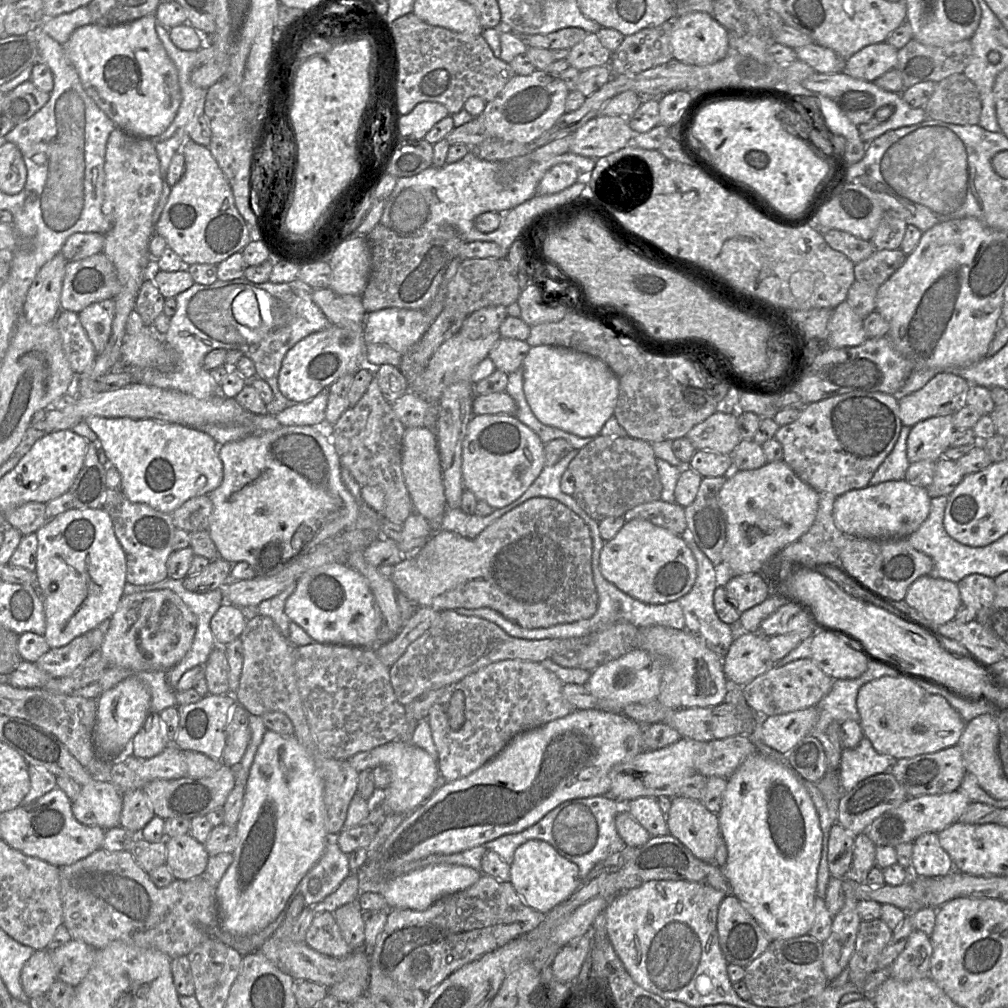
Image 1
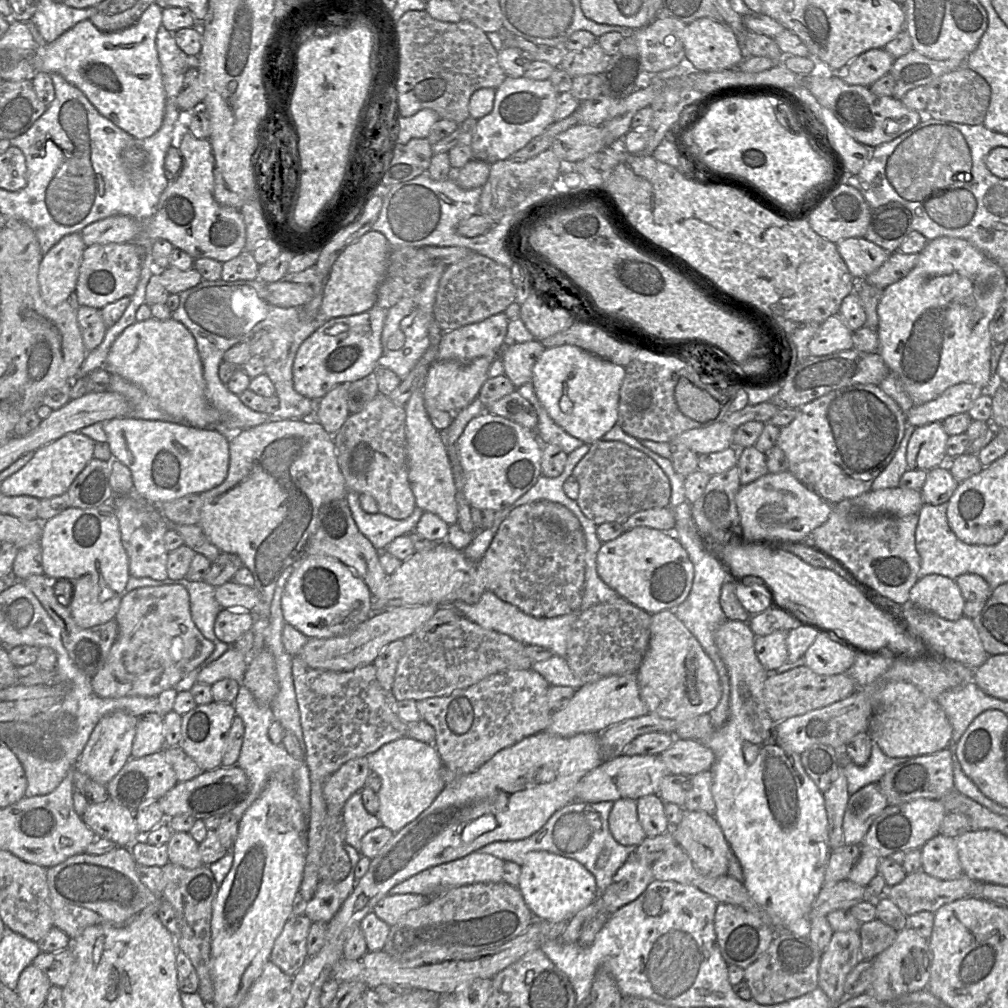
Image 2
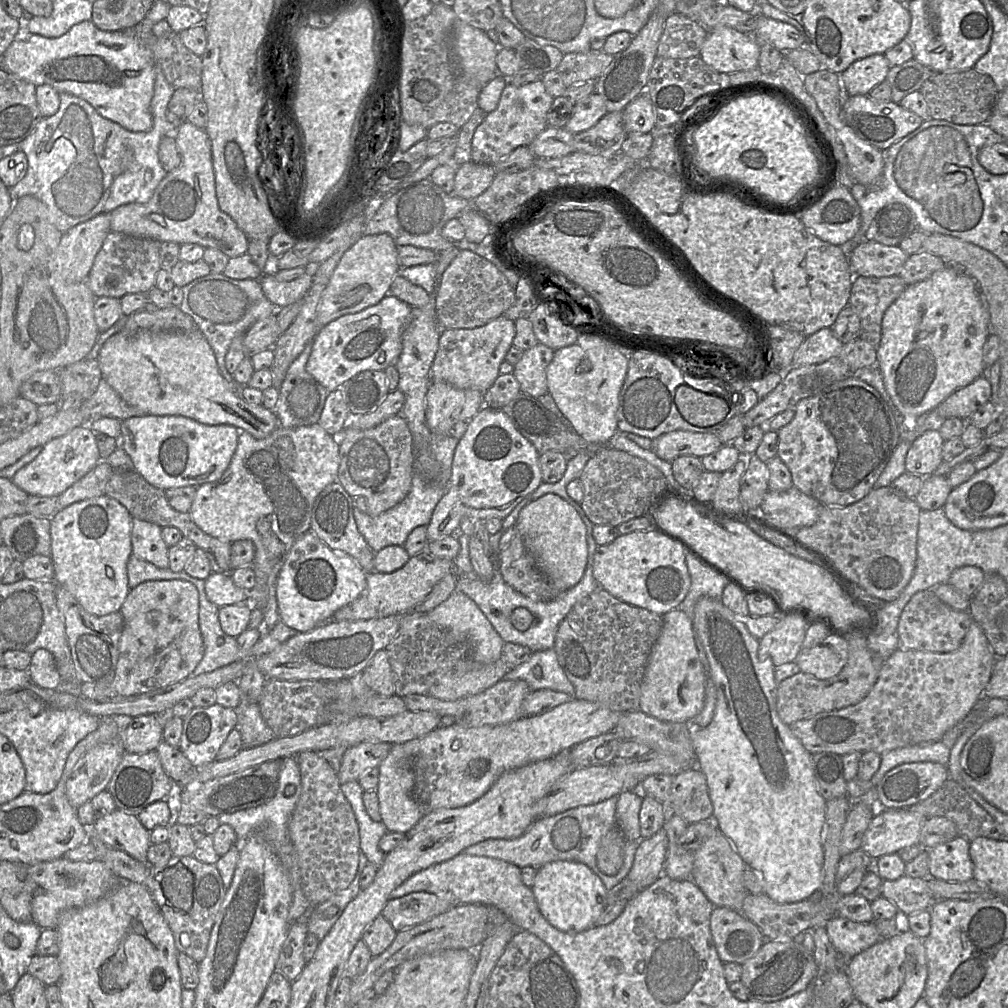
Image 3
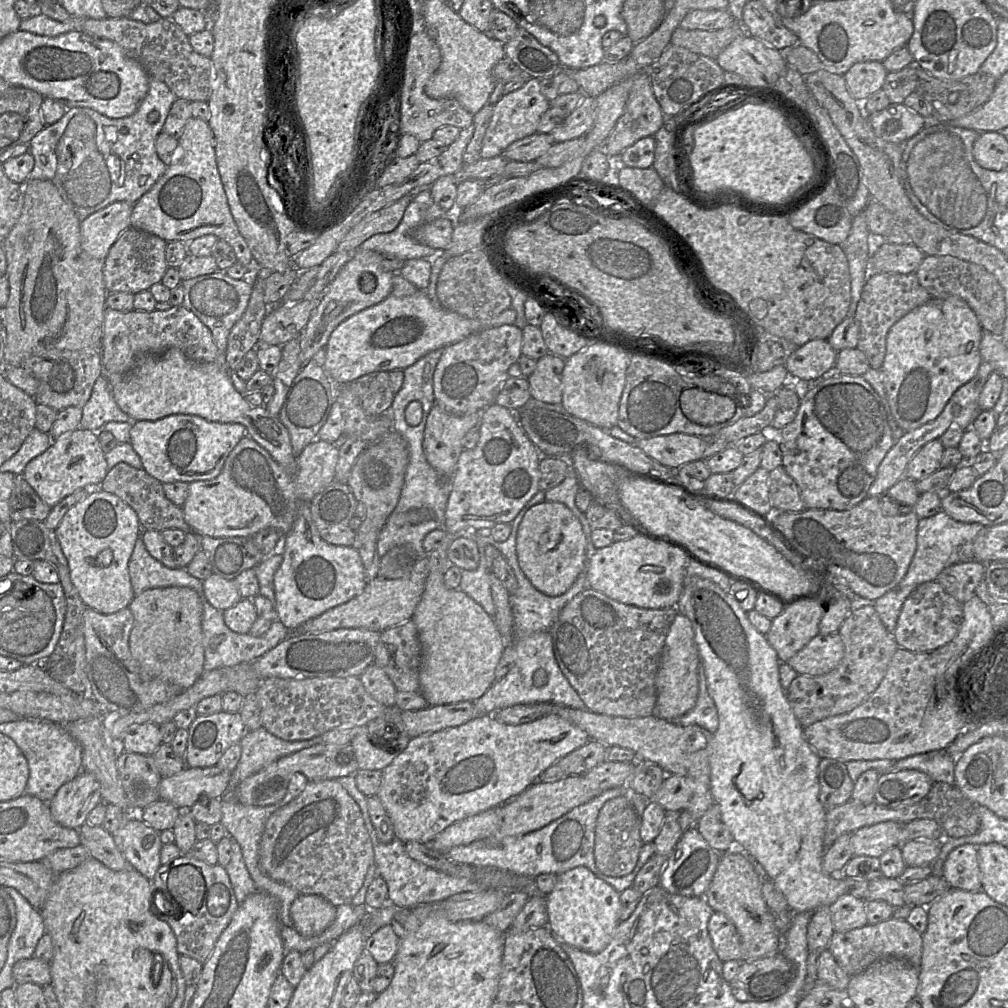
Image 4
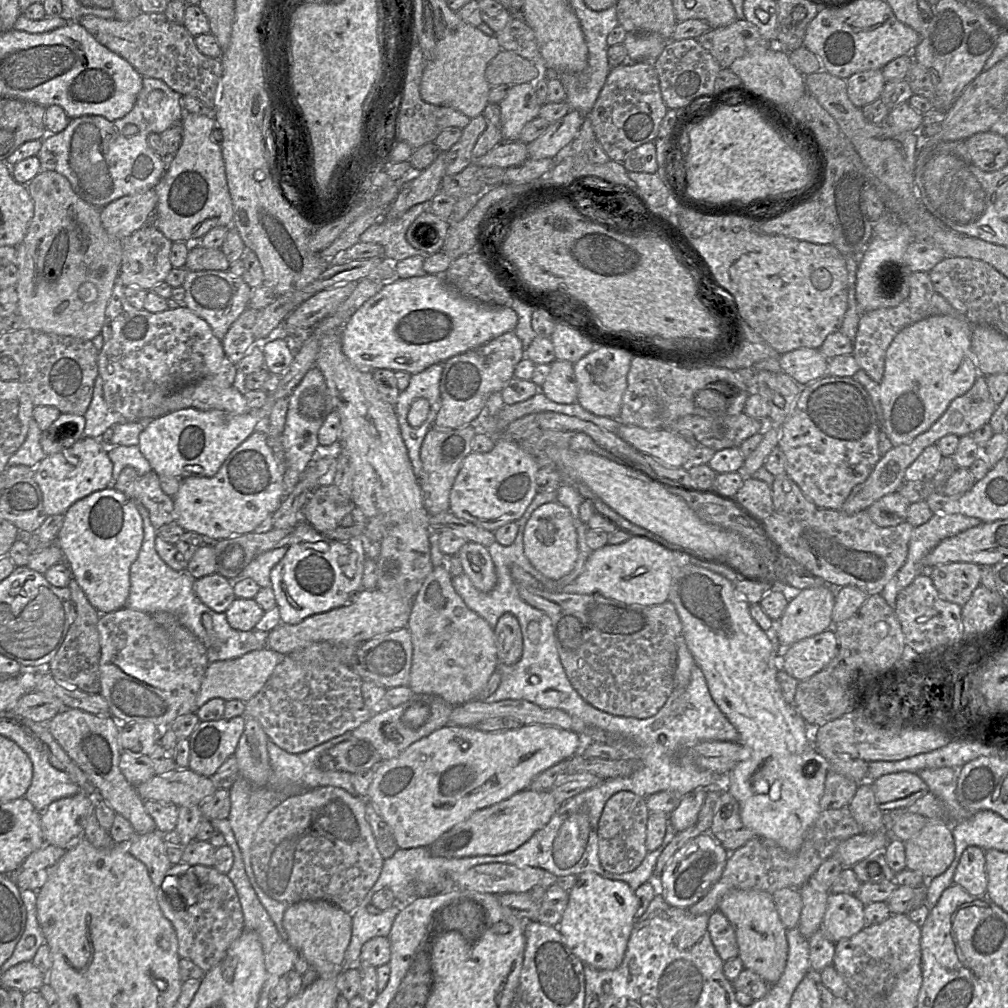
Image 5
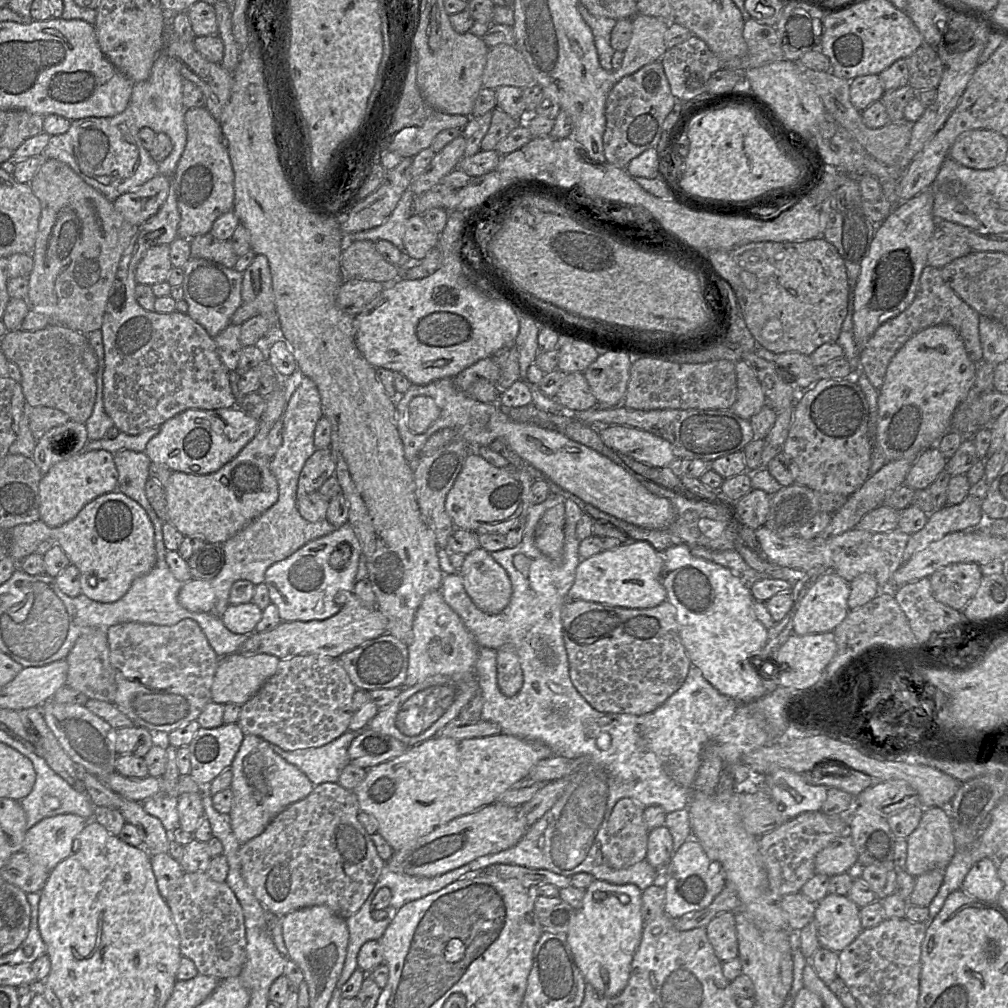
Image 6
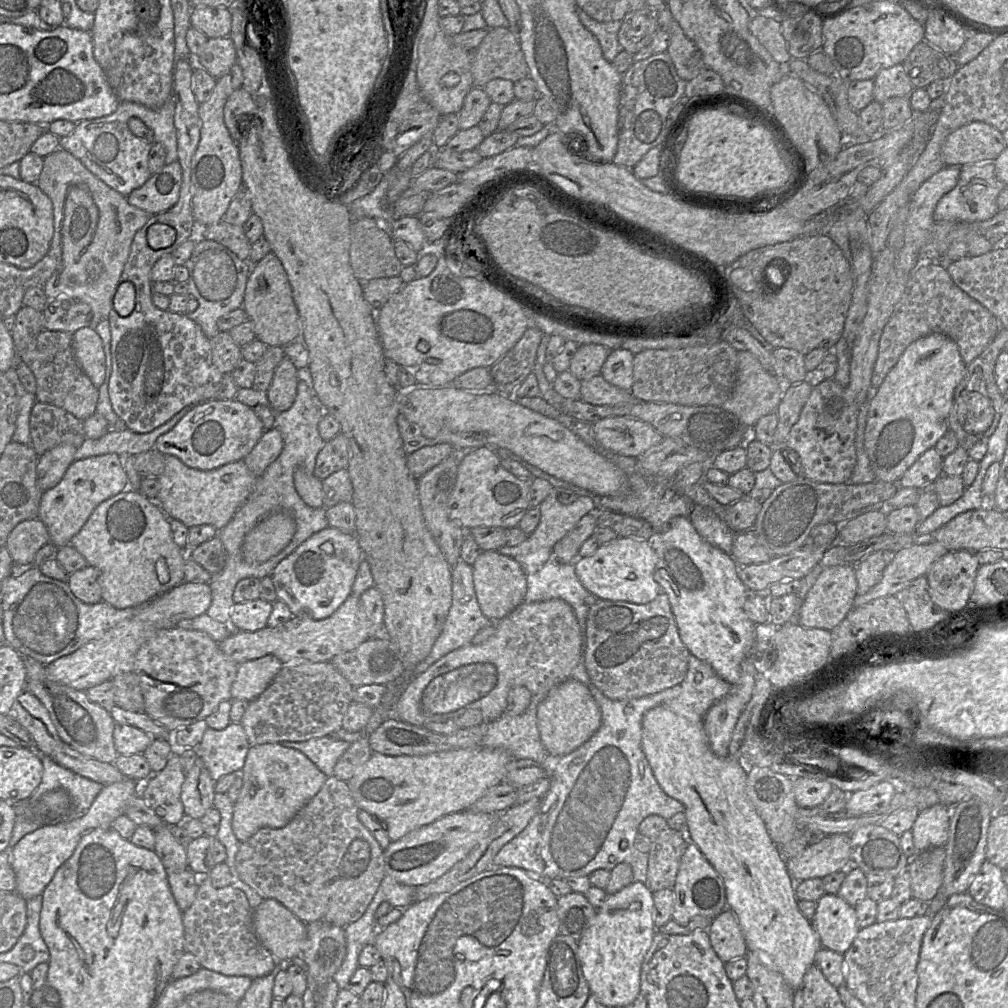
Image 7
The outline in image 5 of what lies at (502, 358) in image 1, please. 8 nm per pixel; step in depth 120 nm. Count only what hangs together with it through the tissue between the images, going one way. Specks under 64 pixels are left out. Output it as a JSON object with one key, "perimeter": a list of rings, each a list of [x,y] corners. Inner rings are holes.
{"perimeter":[[[556,359],[550,364],[549,375],[539,391],[559,404],[576,403],[578,390],[573,365],[569,361]]]}

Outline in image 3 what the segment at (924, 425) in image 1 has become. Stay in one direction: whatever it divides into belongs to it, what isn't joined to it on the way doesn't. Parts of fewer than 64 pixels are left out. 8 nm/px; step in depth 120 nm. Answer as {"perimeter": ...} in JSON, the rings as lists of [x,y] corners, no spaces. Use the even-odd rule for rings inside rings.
{"perimeter":[[[929,429],[919,435],[909,447],[906,455],[906,472],[920,476],[929,476],[944,462],[942,449],[944,445],[938,430]]]}

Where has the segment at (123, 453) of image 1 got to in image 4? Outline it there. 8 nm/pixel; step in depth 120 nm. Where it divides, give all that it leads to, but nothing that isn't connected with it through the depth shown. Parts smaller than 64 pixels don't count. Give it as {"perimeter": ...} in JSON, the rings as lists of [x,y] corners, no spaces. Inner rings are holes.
{"perimeter":[[[188,414],[132,422],[130,444],[139,455],[143,469],[162,483],[191,483],[216,478],[230,452],[246,435],[242,424],[211,422]]]}

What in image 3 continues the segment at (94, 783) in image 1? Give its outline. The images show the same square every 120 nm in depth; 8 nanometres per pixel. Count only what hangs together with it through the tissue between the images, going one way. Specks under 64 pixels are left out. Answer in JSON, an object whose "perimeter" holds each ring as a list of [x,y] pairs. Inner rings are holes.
{"perimeter":[[[117,808],[97,817],[90,830],[108,846],[124,851],[140,862],[148,863],[147,851],[152,844],[150,831],[136,815]]]}

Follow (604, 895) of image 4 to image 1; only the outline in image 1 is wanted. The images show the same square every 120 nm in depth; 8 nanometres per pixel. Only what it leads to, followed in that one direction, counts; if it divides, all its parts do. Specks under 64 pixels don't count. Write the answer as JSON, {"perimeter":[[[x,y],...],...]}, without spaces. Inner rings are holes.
{"perimeter":[[[529,840],[515,850],[510,864],[509,881],[526,905],[544,914],[566,901],[583,883],[579,877],[578,866],[560,856],[551,845],[542,840]]]}

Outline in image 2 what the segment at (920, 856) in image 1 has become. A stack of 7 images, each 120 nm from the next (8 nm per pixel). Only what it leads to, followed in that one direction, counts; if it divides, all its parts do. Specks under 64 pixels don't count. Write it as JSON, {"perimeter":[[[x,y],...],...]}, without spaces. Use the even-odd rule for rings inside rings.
{"perimeter":[[[939,834],[921,847],[921,854],[921,870],[932,877],[954,880],[964,874],[955,838]]]}

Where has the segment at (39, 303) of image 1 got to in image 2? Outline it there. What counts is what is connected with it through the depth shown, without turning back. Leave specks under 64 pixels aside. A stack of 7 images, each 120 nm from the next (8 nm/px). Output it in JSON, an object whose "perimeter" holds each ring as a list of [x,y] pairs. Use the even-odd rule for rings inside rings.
{"perimeter":[[[72,233],[43,256],[38,280],[41,295],[48,305],[57,306],[75,292],[86,248],[81,233]]]}

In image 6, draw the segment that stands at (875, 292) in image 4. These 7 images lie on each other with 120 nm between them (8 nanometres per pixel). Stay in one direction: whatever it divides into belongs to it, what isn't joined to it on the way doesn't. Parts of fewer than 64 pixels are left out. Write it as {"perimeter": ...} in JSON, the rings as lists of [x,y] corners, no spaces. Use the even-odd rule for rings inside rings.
{"perimeter":[[[924,267],[919,287],[913,302],[899,315],[881,324],[861,348],[858,369],[867,377],[872,386],[879,390],[883,385],[887,367],[897,351],[917,332],[939,324],[948,324],[956,329],[962,338],[969,358],[977,363],[982,361],[983,351],[979,336],[979,313],[963,301],[941,277],[940,268]]]}

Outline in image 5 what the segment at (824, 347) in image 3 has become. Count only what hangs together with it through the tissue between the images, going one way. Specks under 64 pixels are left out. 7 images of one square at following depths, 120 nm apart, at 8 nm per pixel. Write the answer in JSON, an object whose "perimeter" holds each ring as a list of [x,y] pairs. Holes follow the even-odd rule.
{"perimeter":[[[798,348],[779,356],[782,371],[801,385],[827,375],[828,361],[817,348]]]}

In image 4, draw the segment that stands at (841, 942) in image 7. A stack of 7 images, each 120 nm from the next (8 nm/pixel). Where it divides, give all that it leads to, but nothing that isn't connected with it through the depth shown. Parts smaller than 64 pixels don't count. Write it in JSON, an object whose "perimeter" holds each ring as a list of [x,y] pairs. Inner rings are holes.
{"perimeter":[[[849,893],[829,906],[834,931],[847,932],[868,924],[866,902]]]}

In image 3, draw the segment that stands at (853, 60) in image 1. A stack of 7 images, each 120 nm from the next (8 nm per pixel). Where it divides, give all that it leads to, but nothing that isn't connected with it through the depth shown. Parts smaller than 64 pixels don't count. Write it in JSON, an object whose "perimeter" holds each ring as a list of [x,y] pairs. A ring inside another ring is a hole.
{"perimeter":[[[874,54],[853,62],[840,74],[840,78],[848,95],[868,95],[875,86],[886,80],[890,68],[885,54]]]}

